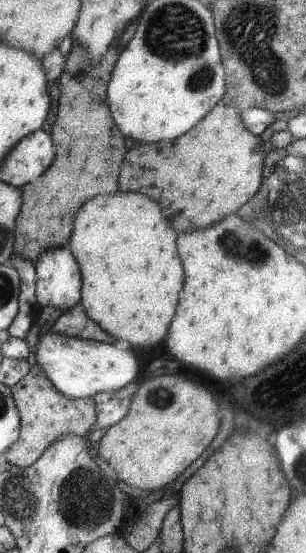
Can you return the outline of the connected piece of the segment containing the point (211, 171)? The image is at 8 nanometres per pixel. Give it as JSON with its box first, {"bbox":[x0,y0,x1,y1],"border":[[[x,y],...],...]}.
{"bbox":[118,103,269,233],"border":[[[221,103],[187,133],[173,141],[143,143],[134,140],[128,143],[128,153],[124,153],[118,175],[118,189],[126,193],[144,193],[156,199],[178,233],[204,229],[236,213],[246,201],[250,201],[262,185],[262,167],[269,148],[260,141],[260,137],[246,131],[240,111]]]}

